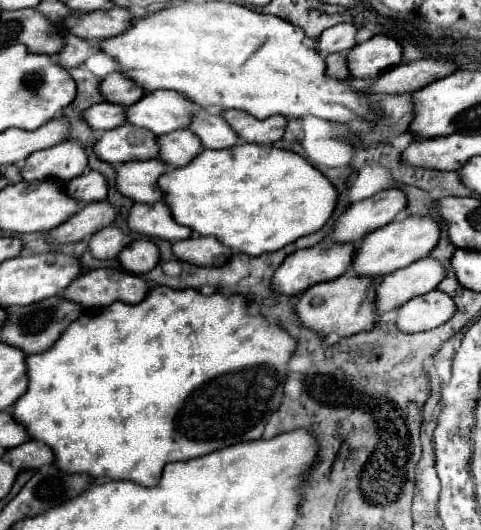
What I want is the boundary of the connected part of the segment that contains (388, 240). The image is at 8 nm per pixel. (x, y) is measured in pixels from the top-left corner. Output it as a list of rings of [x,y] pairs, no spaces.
[[[408,216],[404,220],[390,222],[378,228],[376,232],[364,236],[364,240],[356,250],[352,270],[360,276],[372,276],[372,278],[386,276],[394,270],[410,266],[418,258],[428,256],[430,250],[438,244],[438,240],[440,240],[440,224],[430,216]]]

